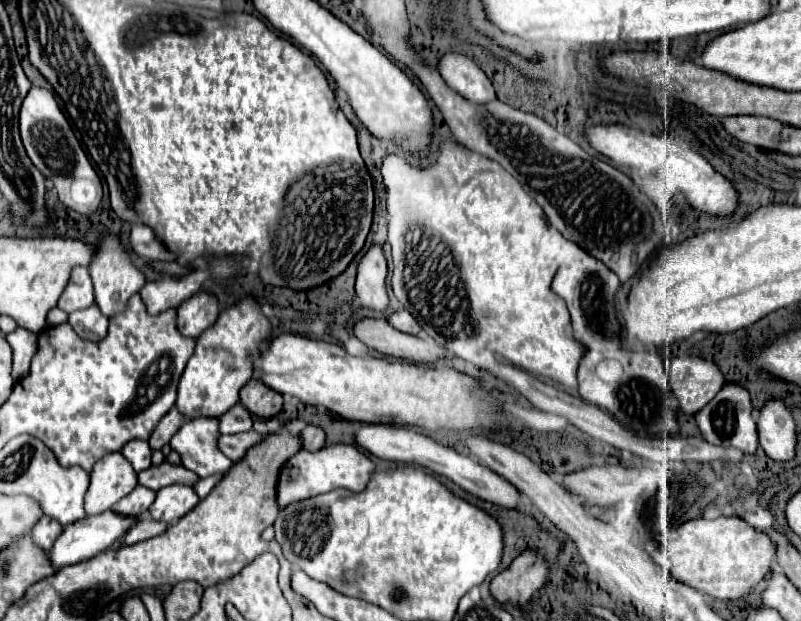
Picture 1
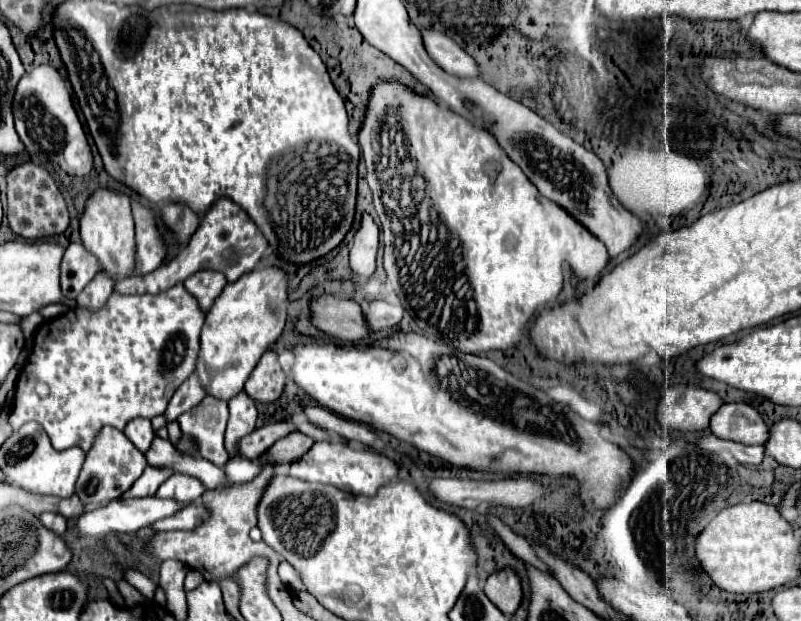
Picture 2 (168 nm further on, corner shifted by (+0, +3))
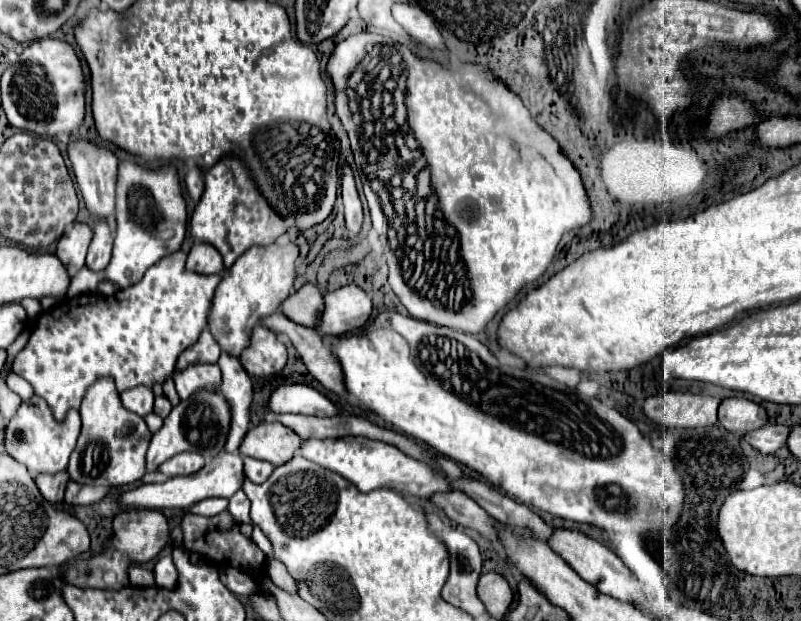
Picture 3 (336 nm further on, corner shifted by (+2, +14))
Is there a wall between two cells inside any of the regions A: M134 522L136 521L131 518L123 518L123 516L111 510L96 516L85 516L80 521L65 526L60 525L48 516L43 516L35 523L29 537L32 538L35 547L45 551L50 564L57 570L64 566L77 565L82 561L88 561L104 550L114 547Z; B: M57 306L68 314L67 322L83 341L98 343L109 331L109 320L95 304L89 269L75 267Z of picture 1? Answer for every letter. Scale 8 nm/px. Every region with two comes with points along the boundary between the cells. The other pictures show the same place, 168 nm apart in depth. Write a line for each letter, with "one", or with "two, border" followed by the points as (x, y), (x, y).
A: two, border (63, 526), (55, 540), (47, 554)
B: two, border (94, 304), (80, 310), (74, 310), (68, 314)

